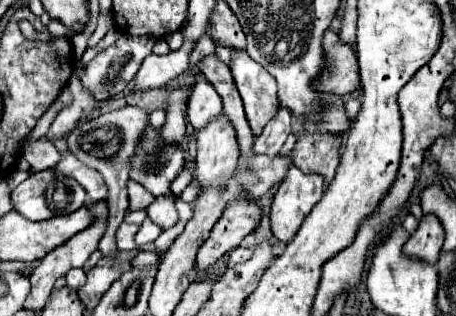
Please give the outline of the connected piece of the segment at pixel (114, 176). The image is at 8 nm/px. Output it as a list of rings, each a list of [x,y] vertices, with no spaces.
[[[123,106],[119,110],[111,110],[105,112],[85,124],[79,124],[75,130],[71,130],[71,134],[67,136],[67,144],[69,150],[87,166],[91,166],[93,170],[97,170],[109,188],[109,220],[107,220],[107,232],[99,242],[99,250],[107,256],[117,252],[115,246],[115,232],[119,228],[119,224],[123,222],[123,216],[127,212],[129,206],[129,198],[127,198],[127,180],[129,180],[129,170],[131,170],[131,158],[135,158],[135,150],[145,134],[149,122],[149,114],[147,110],[139,108],[139,106]]]

